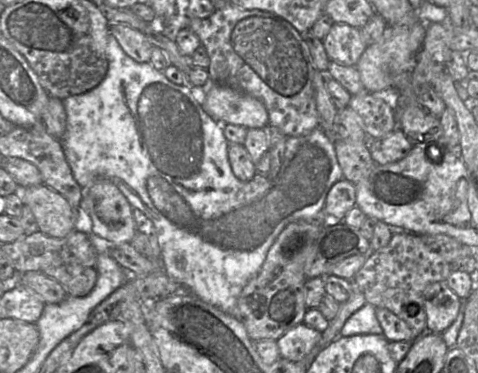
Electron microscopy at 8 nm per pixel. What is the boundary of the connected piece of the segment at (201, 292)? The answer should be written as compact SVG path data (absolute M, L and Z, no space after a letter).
M111 34L107 39L106 57L108 61L107 73L96 87L83 94L72 95L62 100L66 114L66 130L60 142L72 176L82 189L90 186L99 178L112 182L127 199L132 210L139 210L153 223L161 250L160 262L165 274L186 288L188 293L234 316L241 291L249 280L260 271L269 248L281 231L292 222L316 219L319 214L322 214L331 187L340 179L344 179L337 160L334 142L320 127L306 135L288 137L279 173L274 178L256 174L251 181L243 182L232 171L228 157L229 142L224 135L223 125L204 110L201 98L194 88L188 84L172 83L165 77L164 72L155 69L150 62L138 63L134 61L123 51Z

